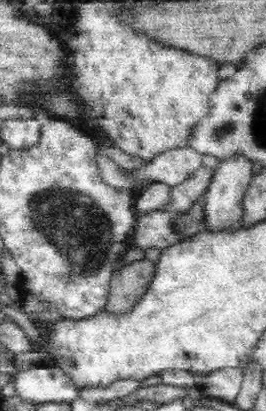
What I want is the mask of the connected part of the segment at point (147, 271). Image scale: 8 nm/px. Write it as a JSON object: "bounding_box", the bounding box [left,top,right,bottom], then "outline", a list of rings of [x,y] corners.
{"bounding_box":[106,257,158,310],"outline":[[[150,257],[134,259],[114,271],[110,281],[110,296],[106,308],[123,310],[134,304],[154,277],[158,262]]]}

